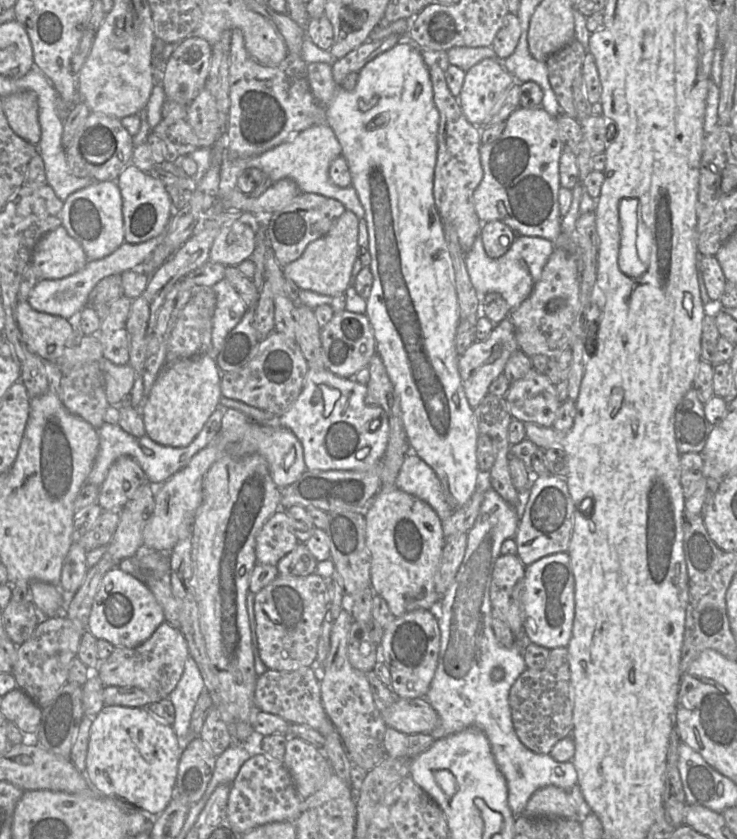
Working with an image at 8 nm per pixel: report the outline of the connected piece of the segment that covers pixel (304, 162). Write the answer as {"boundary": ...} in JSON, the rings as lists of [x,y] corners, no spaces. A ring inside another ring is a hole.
{"boundary":[[[316,124],[257,156],[225,156],[224,149],[219,181],[221,196],[236,189],[238,176],[245,169],[254,167],[261,170],[264,175],[267,175],[273,183],[283,178],[290,178],[297,184],[300,192],[319,194],[338,200],[344,205],[346,210],[353,212],[358,219],[364,219],[365,211],[354,187],[352,185],[346,188],[338,187],[329,178],[329,166],[341,154],[341,145],[328,124]]]}

